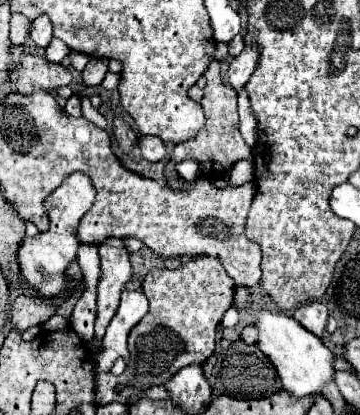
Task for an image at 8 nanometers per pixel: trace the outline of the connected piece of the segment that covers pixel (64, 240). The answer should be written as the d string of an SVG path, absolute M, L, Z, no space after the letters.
M75 172L63 180L63 184L45 200L47 216L51 218L51 228L41 232L37 238L25 238L23 246L19 248L19 266L23 278L37 290L43 298L55 298L65 288L65 268L77 256L79 240L75 238L75 224L83 218L83 214L95 202L95 188L91 180L83 172Z

